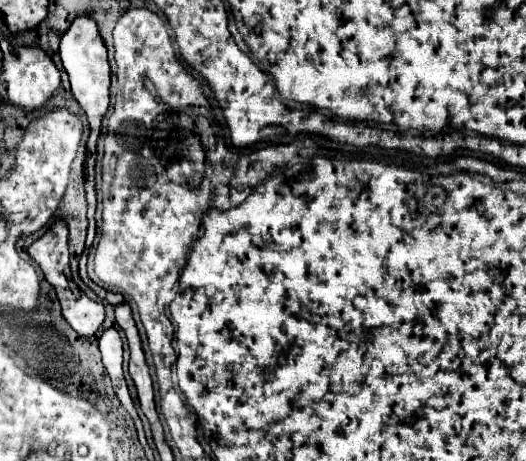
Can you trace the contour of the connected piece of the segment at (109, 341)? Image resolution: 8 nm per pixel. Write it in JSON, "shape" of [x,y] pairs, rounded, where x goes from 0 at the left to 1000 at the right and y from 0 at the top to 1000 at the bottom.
{"shape":[[[205,714],[194,722],[190,731],[190,766],[194,766],[194,787],[202,796],[202,809],[213,822],[213,839],[228,866],[228,874],[236,879],[236,887],[247,896],[247,905],[255,909],[255,922],[262,931],[262,948],[266,957],[274,952],[274,931],[270,931],[270,913],[262,905],[262,892],[247,866],[243,839],[240,839],[240,822],[232,813],[232,735],[224,727],[221,714]]]}

